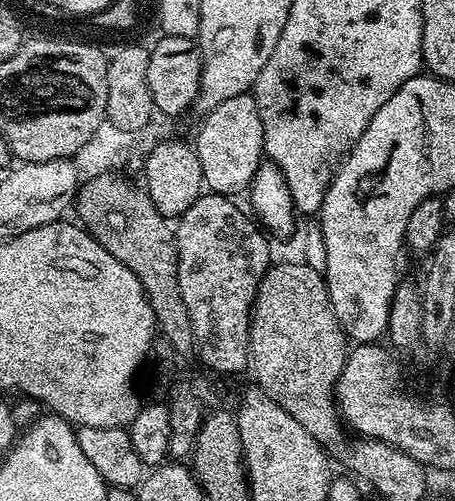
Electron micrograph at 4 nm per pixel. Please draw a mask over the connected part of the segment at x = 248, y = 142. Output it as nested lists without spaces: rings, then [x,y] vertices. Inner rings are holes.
[[[252,92],[235,95],[235,99],[223,99],[223,103],[200,120],[195,148],[199,155],[199,167],[203,167],[205,189],[217,194],[244,194],[265,157],[263,119],[259,119],[259,107]]]

